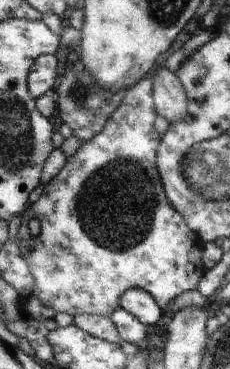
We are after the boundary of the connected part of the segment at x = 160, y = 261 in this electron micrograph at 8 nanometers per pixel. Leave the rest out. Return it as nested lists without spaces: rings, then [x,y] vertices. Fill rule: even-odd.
[[[146,77],[131,88],[119,109],[108,121],[108,129],[84,142],[77,155],[72,155],[63,171],[43,188],[39,199],[20,223],[19,251],[35,277],[33,295],[55,312],[111,317],[120,307],[122,295],[139,287],[147,290],[164,312],[171,303],[189,290],[197,290],[208,267],[203,261],[206,242],[187,225],[186,218],[173,205],[166,193],[158,168],[158,149],[162,135],[155,129],[158,110],[154,102],[154,81]],[[38,219],[40,235],[33,237],[29,221]]]

